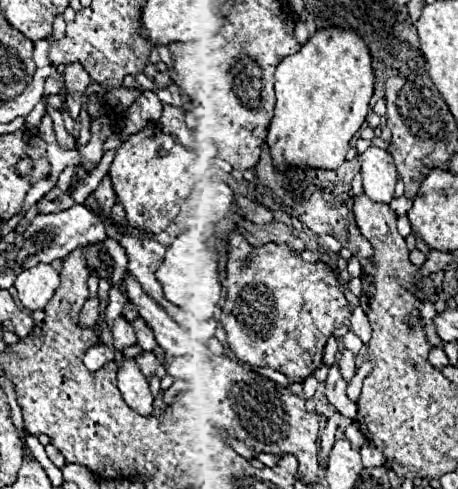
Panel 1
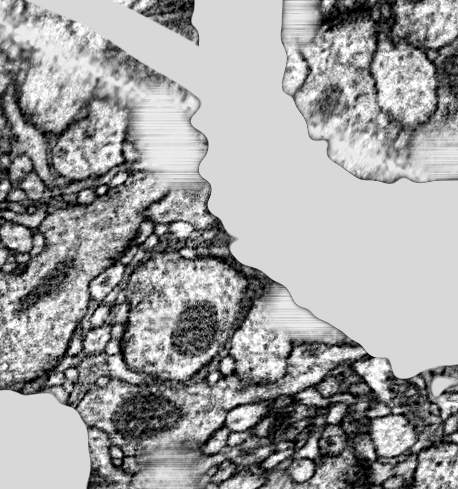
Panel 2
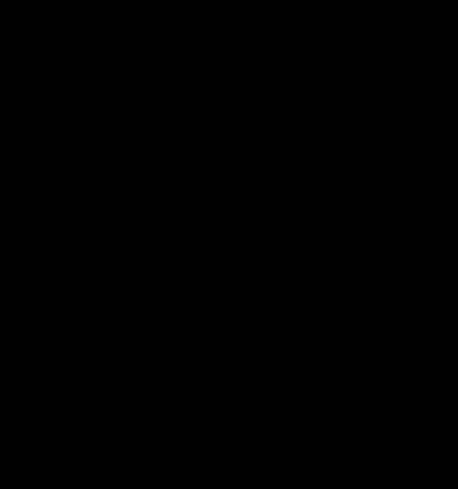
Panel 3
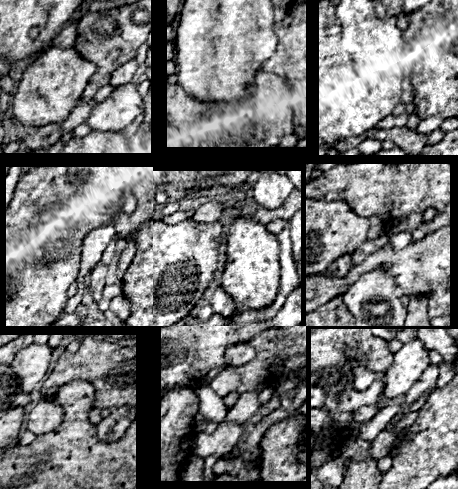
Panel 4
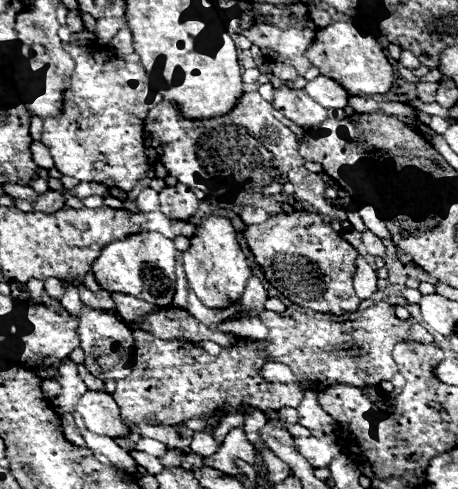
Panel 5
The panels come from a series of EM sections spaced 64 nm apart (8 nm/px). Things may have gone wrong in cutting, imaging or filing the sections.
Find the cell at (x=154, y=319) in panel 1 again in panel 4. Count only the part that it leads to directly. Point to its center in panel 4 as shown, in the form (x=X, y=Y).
(x=238, y=355)

